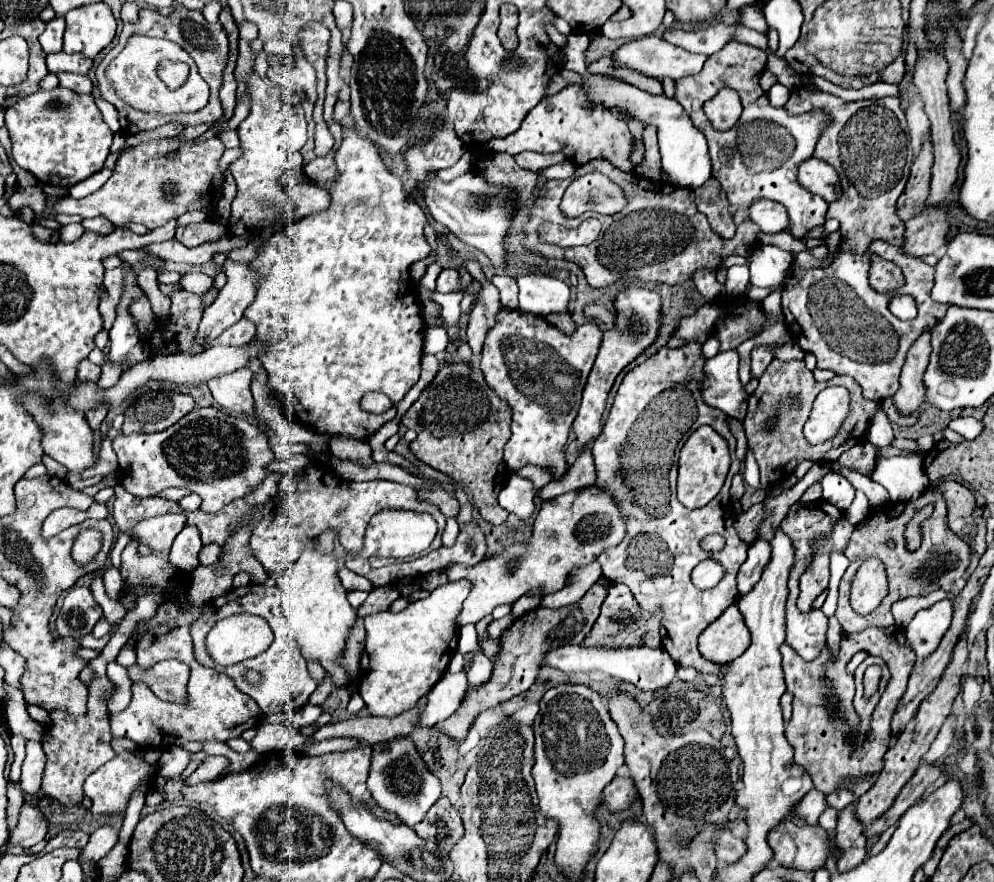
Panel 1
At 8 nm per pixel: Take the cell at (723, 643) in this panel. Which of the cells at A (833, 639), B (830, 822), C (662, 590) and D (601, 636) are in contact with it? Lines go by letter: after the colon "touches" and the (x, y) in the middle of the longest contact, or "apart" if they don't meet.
A: apart
B: apart
C: touches (702, 632)
D: apart

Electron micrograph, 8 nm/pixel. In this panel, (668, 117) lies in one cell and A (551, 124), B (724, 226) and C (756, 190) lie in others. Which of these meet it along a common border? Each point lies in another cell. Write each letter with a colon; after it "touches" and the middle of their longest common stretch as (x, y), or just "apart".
A: touches (596, 105)
B: touches (702, 184)
C: touches (699, 130)

